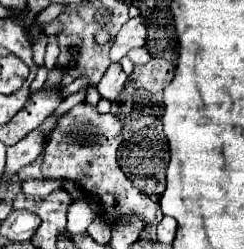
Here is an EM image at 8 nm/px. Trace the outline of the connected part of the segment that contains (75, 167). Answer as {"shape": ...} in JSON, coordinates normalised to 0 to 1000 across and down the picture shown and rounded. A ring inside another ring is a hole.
{"shape":[[[324,414],[242,478],[234,518],[201,542],[184,574],[176,655],[168,655],[176,711],[324,727],[348,783],[430,815],[430,880],[455,904],[471,904],[504,871],[578,863],[586,880],[602,880],[602,912],[619,912],[643,863],[643,815],[619,807],[602,775],[561,759],[496,687],[480,655],[480,598],[496,582],[496,558],[504,558],[496,494],[488,478],[471,478],[471,462],[455,454],[406,462],[389,430],[357,414]],[[455,863],[463,863],[463,888],[455,888]]]}

